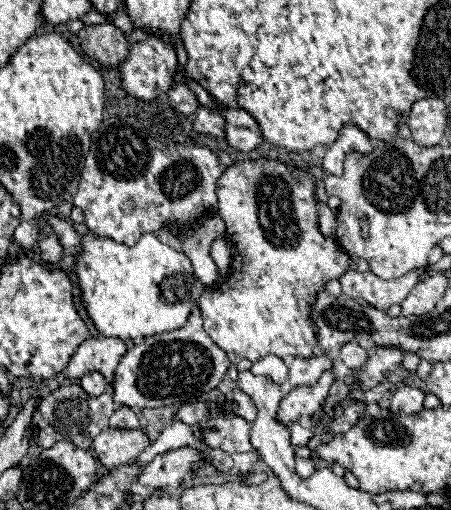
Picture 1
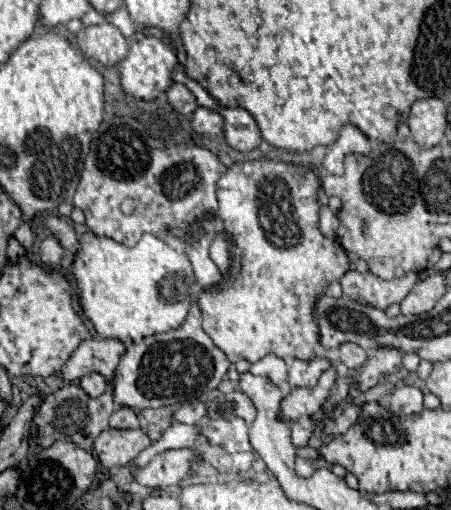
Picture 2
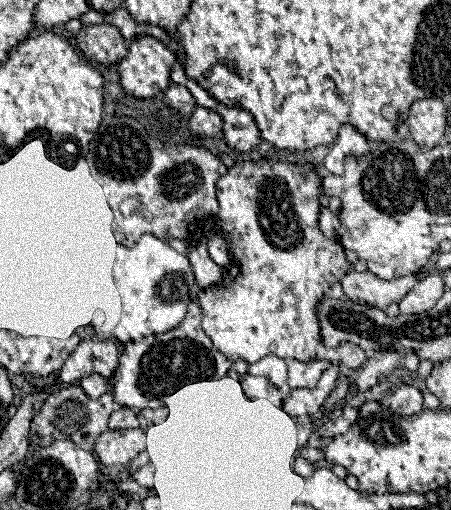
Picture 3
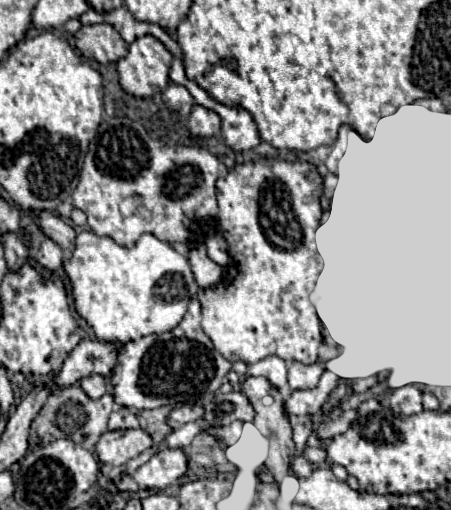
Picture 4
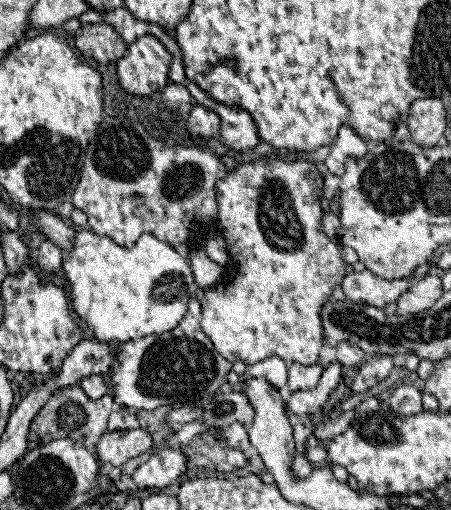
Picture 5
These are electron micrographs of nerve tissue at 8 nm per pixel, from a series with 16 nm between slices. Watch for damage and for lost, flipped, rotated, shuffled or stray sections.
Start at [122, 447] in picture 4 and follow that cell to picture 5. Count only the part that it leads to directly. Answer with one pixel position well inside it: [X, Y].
[115, 448]

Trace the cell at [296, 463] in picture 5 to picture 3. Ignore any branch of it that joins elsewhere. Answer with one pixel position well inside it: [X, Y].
[302, 467]

